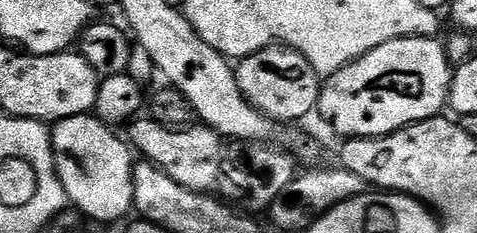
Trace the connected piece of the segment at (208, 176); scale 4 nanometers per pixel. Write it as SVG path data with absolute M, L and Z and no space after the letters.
M152 119L141 120L134 120L128 126L128 129L130 128L128 140L144 160L152 165L158 165L163 172L171 175L171 179L175 179L175 183L193 189L196 193L213 191L217 180L223 177L223 149L221 153L223 141L216 131L201 123L184 129L169 129Z

